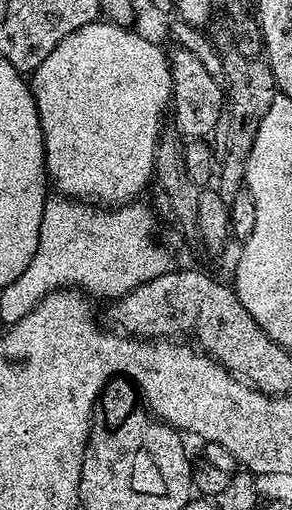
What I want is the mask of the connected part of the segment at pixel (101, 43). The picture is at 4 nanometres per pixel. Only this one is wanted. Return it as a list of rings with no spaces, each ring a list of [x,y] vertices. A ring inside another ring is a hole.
[[[97,20],[70,32],[38,68],[31,71],[30,85],[34,104],[38,108],[40,117],[40,127],[44,137],[44,155],[48,165],[48,176],[53,187],[56,186],[61,195],[77,200],[95,200],[100,204],[123,204],[133,201],[144,190],[147,182],[151,183],[156,169],[156,145],[162,133],[160,121],[164,118],[164,109],[169,109],[172,96],[172,73],[168,67],[168,54],[160,51],[148,38],[143,38],[140,34],[135,34],[135,29],[126,26],[116,26],[107,20]]]

